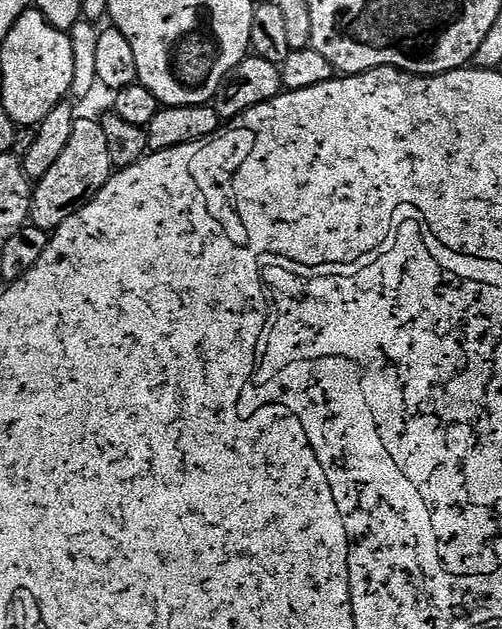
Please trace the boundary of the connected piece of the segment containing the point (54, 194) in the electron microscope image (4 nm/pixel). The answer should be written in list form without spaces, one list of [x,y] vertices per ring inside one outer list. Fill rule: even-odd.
[[[74,119],[71,136],[67,138],[67,144],[63,146],[63,152],[56,159],[55,166],[51,166],[51,170],[47,170],[47,174],[43,174],[43,178],[32,185],[28,223],[46,234],[53,233],[63,222],[67,222],[67,218],[71,218],[84,204],[89,203],[95,194],[99,194],[110,175],[111,165],[107,158],[106,139],[103,138],[100,123],[96,119]]]

